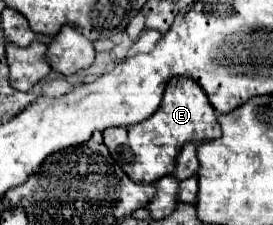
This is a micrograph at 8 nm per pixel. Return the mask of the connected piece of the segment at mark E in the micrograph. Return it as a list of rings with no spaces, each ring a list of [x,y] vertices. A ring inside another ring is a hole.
[[[174,77],[174,79],[168,81],[162,103],[152,117],[148,117],[142,123],[130,125],[130,127],[110,127],[110,129],[106,129],[104,131],[104,145],[112,153],[112,159],[124,169],[124,173],[128,173],[128,177],[132,181],[142,183],[142,185],[152,185],[158,179],[162,179],[162,177],[166,177],[174,171],[176,157],[186,143],[202,143],[202,141],[210,141],[210,139],[218,139],[218,137],[220,137],[220,125],[216,121],[216,111],[212,109],[212,105],[210,105],[206,93],[202,91],[202,87],[198,87],[188,77]]]

